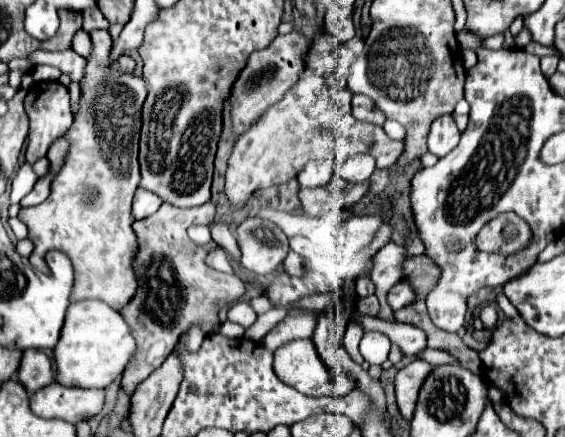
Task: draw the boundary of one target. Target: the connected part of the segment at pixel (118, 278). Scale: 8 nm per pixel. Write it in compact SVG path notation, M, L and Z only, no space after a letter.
M91 31L91 55L87 57L85 75L81 79L81 97L79 97L79 111L71 129L65 133L69 141L69 151L63 159L59 173L51 181L51 195L35 207L27 207L19 211L19 219L29 229L29 239L35 243L35 251L31 253L29 261L35 269L49 273L45 265L45 253L51 249L59 249L67 253L75 267L75 283L71 291L71 301L81 299L99 299L121 311L137 291L137 277L133 269L135 255L139 251L137 235L133 231L133 215L131 215L131 201L133 193L139 185L139 131L141 131L141 105L147 97L147 87L141 77L127 75L121 71L111 69L109 51L111 51L111 37L109 31Z

